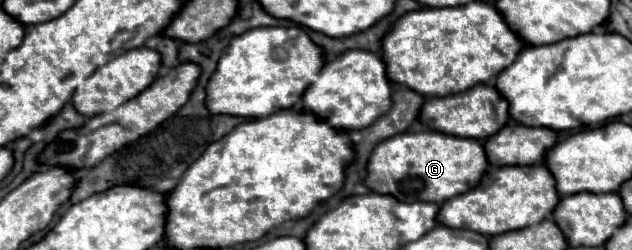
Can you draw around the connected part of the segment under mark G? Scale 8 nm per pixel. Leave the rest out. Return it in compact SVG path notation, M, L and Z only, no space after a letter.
M436 130L404 132L380 142L368 162L366 186L378 194L392 194L400 202L436 202L444 204L456 194L474 190L486 174L490 162L482 142L474 138L456 138Z

